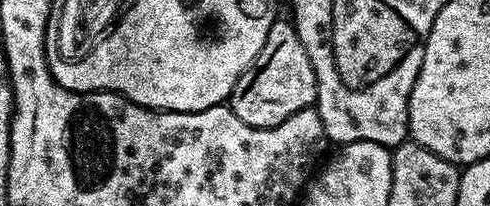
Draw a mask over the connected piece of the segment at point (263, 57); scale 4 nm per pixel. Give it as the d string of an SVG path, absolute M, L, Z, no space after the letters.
M276 18L265 38L265 46L261 46L261 54L257 54L249 70L245 70L241 78L237 78L237 86L233 86L229 106L233 114L241 118L241 122L254 128L272 128L285 122L285 118L312 107L318 94L313 62L309 62L309 54L294 23L290 19Z

